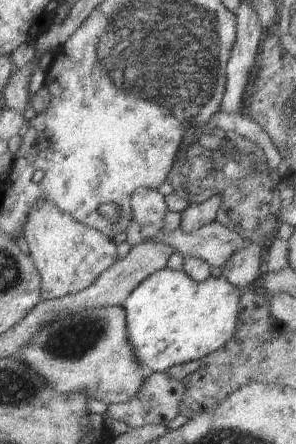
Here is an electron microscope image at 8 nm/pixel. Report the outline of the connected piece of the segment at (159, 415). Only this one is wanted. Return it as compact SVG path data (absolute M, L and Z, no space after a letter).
M165 371L153 373L146 376L139 394L133 400L107 405L106 411L130 428L167 424L180 413L183 393L183 384Z

